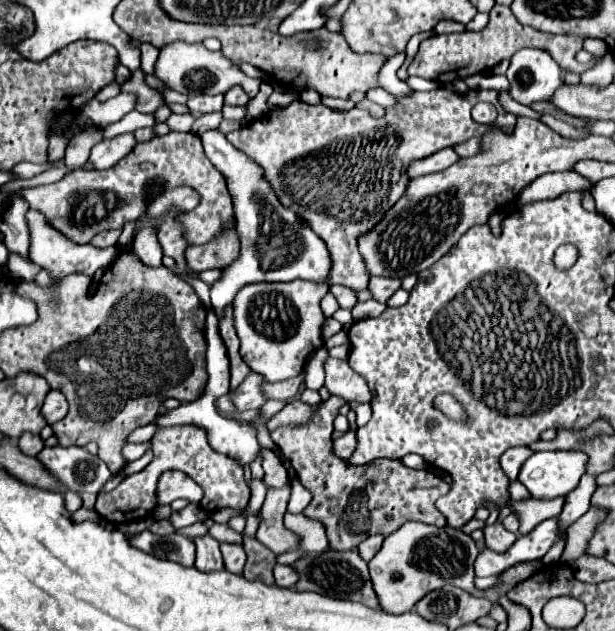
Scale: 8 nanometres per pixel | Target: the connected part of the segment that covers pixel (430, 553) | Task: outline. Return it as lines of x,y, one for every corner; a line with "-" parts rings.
424,522
402,524
396,532
384,538
380,552
368,562
380,608
390,614
404,614
412,610
416,602
428,592
438,590
446,584
476,594
478,588
474,586
474,560
478,554
480,550
476,542
452,526
438,528

